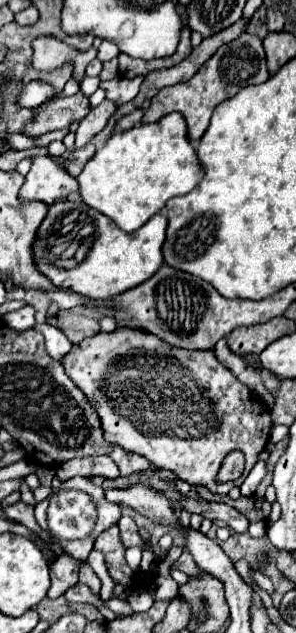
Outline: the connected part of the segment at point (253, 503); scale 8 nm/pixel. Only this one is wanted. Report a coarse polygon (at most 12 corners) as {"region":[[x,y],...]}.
{"region":[[195,487],[197,497],[227,503],[249,521],[265,521],[271,505],[257,497],[219,497],[203,487]]}

